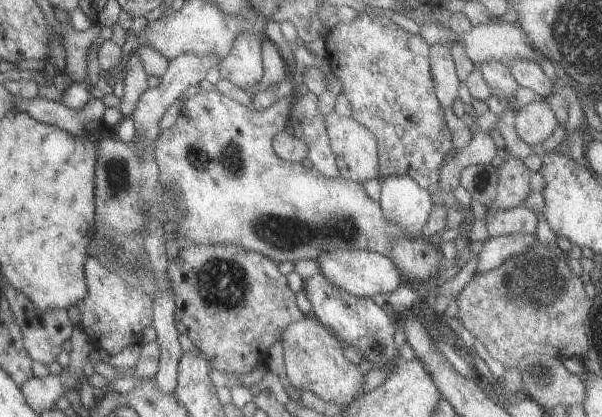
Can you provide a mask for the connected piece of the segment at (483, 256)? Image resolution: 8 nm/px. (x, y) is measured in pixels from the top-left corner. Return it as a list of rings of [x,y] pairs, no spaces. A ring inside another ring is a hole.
[[[498,236],[498,238],[488,238],[482,248],[478,250],[476,258],[476,274],[484,274],[490,272],[492,268],[500,266],[506,258],[520,254],[520,250],[524,252],[524,248],[528,248],[528,244],[532,244],[536,238],[534,236]]]

